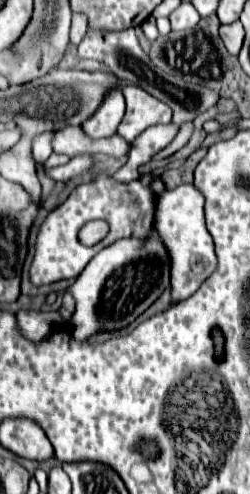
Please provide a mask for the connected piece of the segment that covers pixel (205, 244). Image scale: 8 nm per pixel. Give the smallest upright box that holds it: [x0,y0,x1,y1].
[155,184,217,304]

